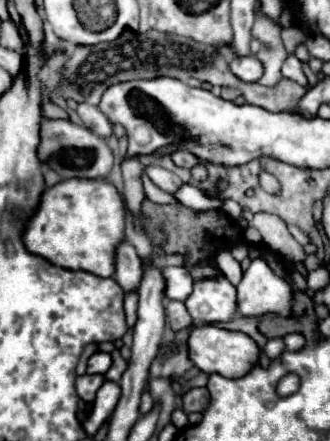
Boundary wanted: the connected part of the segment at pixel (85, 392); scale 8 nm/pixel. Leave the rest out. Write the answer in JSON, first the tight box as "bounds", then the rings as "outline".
{"bounds":[76,375,106,403],"outline":[[[80,375],[80,377],[76,377],[76,391],[84,401],[90,403],[90,401],[94,401],[94,395],[104,381],[106,381],[104,375]]]}

